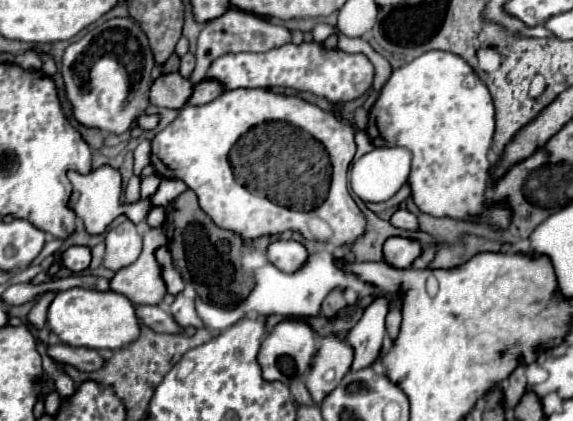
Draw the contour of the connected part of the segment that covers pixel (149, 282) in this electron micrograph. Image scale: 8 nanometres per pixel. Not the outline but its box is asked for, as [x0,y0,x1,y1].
[110,228,166,306]

